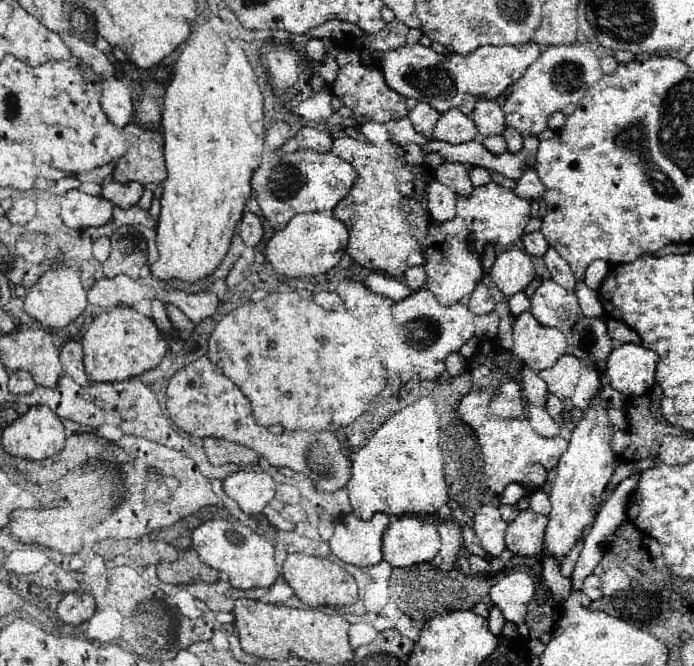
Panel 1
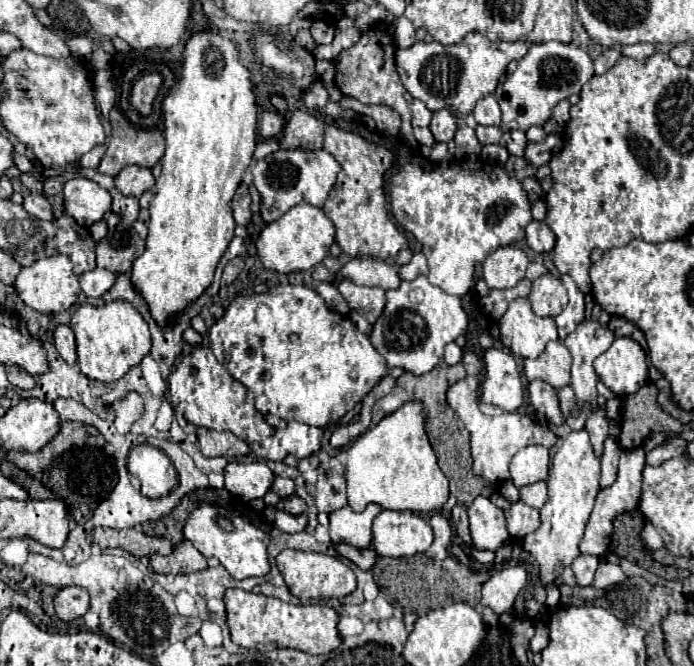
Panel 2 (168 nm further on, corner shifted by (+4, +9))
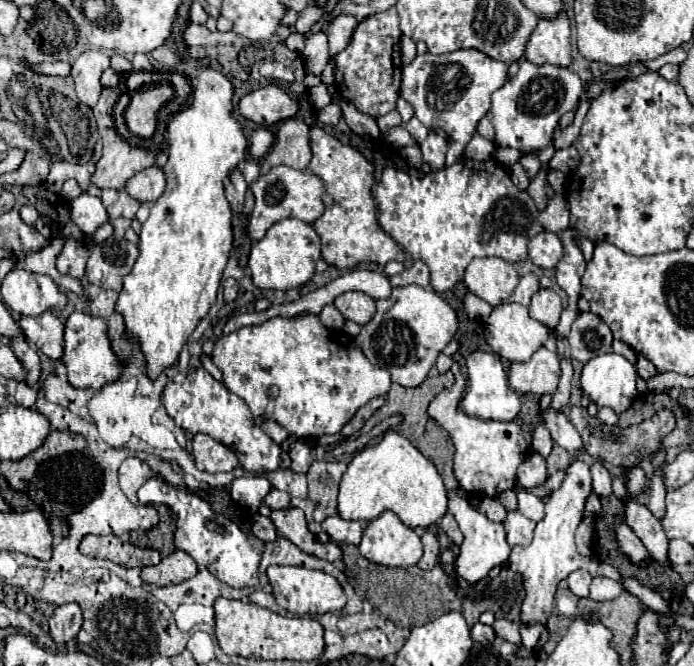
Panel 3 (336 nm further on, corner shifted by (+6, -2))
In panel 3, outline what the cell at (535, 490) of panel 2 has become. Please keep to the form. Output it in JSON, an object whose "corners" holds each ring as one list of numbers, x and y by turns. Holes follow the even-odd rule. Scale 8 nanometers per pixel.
{"corners":[[518,491,518,511,538,523,544,519,544,501,528,491]]}

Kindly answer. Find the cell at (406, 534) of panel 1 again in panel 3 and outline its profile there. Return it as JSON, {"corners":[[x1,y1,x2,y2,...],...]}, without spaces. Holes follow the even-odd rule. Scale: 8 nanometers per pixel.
{"corners":[[392,511,368,523,358,549,368,561,388,567,416,565,424,551,418,531,406,527]]}

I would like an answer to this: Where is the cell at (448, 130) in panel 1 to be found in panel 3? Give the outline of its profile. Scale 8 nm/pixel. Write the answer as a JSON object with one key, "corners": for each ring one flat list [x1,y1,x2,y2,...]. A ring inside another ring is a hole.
{"corners":[[436,131,428,133,426,141,420,143,420,149,422,149,424,161,426,161,434,171,438,171,438,169,444,167,444,157,446,157,448,143,446,143,446,139,444,139,440,133,436,133]]}

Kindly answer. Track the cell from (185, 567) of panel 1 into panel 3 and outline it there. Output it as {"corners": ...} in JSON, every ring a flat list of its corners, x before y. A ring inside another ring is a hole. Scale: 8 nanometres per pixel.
{"corners":[[174,551,172,555,164,557,158,565,144,567,142,579,150,585,174,585,194,577,196,573,198,573,196,561,184,551]]}

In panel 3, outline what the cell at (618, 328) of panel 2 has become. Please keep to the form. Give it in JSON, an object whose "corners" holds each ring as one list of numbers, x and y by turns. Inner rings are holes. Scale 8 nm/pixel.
{"corners":[[638,355,636,369,638,369,638,375,640,375,642,379,650,379,652,375,656,375,656,367,654,367,644,355]]}

